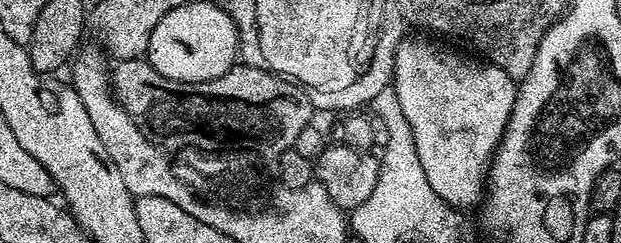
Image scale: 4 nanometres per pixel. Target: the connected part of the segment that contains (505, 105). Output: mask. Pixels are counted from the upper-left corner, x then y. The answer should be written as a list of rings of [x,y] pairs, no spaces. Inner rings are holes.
[[[402,38],[399,49],[395,53],[395,69],[393,70],[393,82],[391,90],[399,97],[399,103],[403,108],[403,115],[411,124],[411,131],[415,136],[415,149],[419,152],[419,161],[423,165],[423,173],[427,173],[427,181],[431,181],[431,189],[439,193],[443,202],[448,203],[454,209],[461,207],[473,207],[482,202],[483,196],[487,190],[487,176],[489,173],[489,164],[493,161],[493,154],[496,153],[498,145],[509,124],[511,109],[517,100],[518,84],[503,69],[499,69],[495,64],[488,61],[481,63],[472,63],[469,59],[464,59],[461,55],[456,55],[453,51],[444,51],[441,47],[436,47],[433,43],[428,43],[425,39]]]

